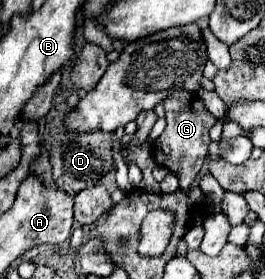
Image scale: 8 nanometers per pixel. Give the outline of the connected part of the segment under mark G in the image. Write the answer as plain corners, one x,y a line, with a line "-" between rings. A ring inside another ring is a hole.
190,91
172,93
164,101
164,109
166,109
166,129
160,135
160,139
156,141
156,149
160,149
160,155
158,155
160,163
158,165
164,165
172,173
176,173
180,179
180,188
188,191
192,187
196,175
200,173
204,159
208,155
208,145
210,145
208,131
216,123
216,119
208,113
202,99

